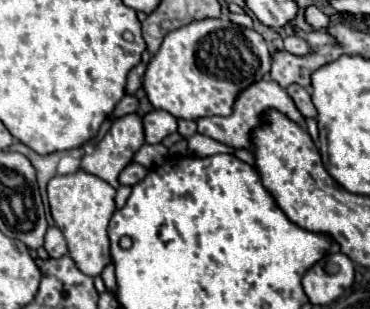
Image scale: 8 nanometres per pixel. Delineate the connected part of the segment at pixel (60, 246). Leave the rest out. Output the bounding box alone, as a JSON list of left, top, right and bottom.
[44,227,68,259]

